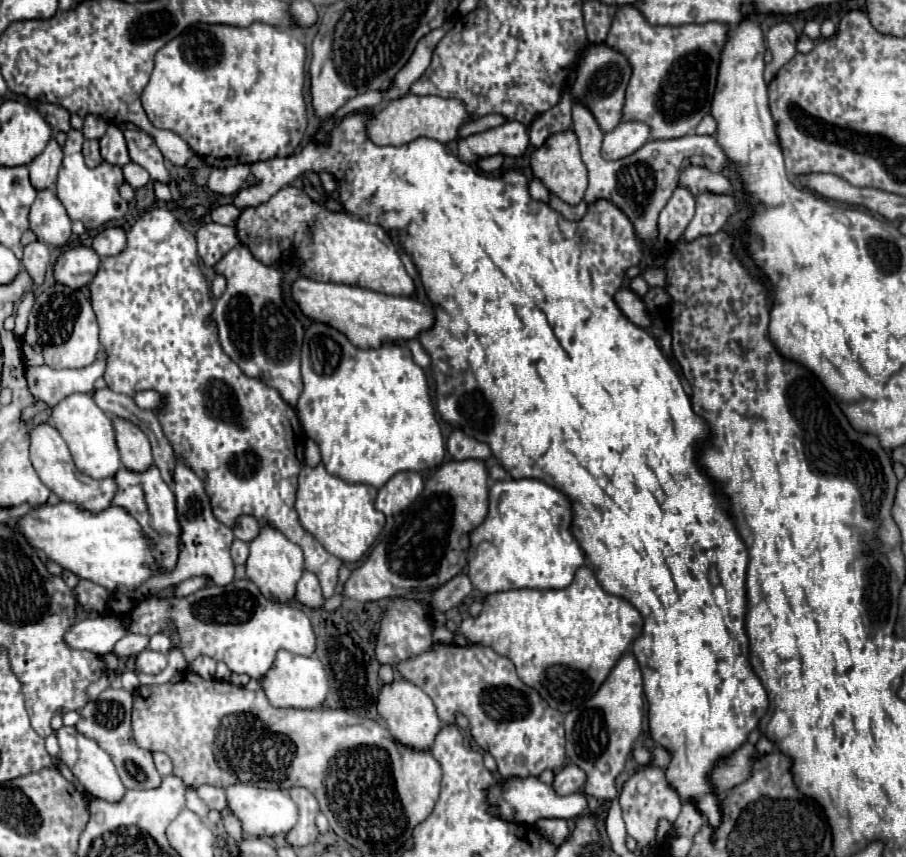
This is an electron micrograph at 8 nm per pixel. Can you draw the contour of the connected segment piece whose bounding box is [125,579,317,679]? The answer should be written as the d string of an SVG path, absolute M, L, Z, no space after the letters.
M249 579L231 581L227 587L203 587L183 599L149 597L125 615L129 631L147 637L161 631L169 635L167 619L173 619L179 631L187 661L193 661L197 655L209 655L225 663L233 673L247 673L251 679L265 679L281 649L303 657L311 657L317 649L309 617L301 609L267 599Z

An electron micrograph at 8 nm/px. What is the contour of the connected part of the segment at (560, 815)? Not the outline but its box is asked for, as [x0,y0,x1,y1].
[489,777,587,825]

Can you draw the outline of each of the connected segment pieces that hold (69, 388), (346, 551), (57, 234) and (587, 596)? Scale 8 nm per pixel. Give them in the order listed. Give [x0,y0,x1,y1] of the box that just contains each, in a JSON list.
[[25,357,105,409],[295,463,385,563],[29,189,71,247],[459,567,643,713]]

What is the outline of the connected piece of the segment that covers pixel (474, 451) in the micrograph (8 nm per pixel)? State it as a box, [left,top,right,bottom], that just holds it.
[447,429,491,461]

